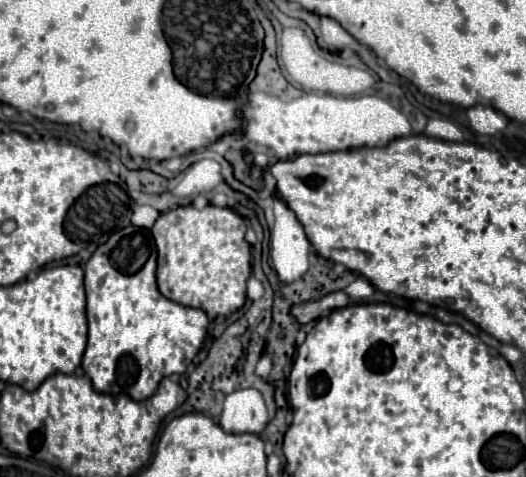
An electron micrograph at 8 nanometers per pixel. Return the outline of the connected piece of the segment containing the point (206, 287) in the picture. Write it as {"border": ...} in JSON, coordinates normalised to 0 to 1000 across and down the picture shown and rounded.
{"border":[[[390,430],[386,438],[359,434],[337,434],[317,447],[306,447],[295,463],[287,488],[298,514],[298,597],[302,610],[344,639],[386,648],[397,669],[409,669],[413,660],[435,660],[462,644],[466,635],[466,606],[470,585],[477,581],[477,522],[466,505],[466,459],[435,434],[413,434],[413,430]]]}

